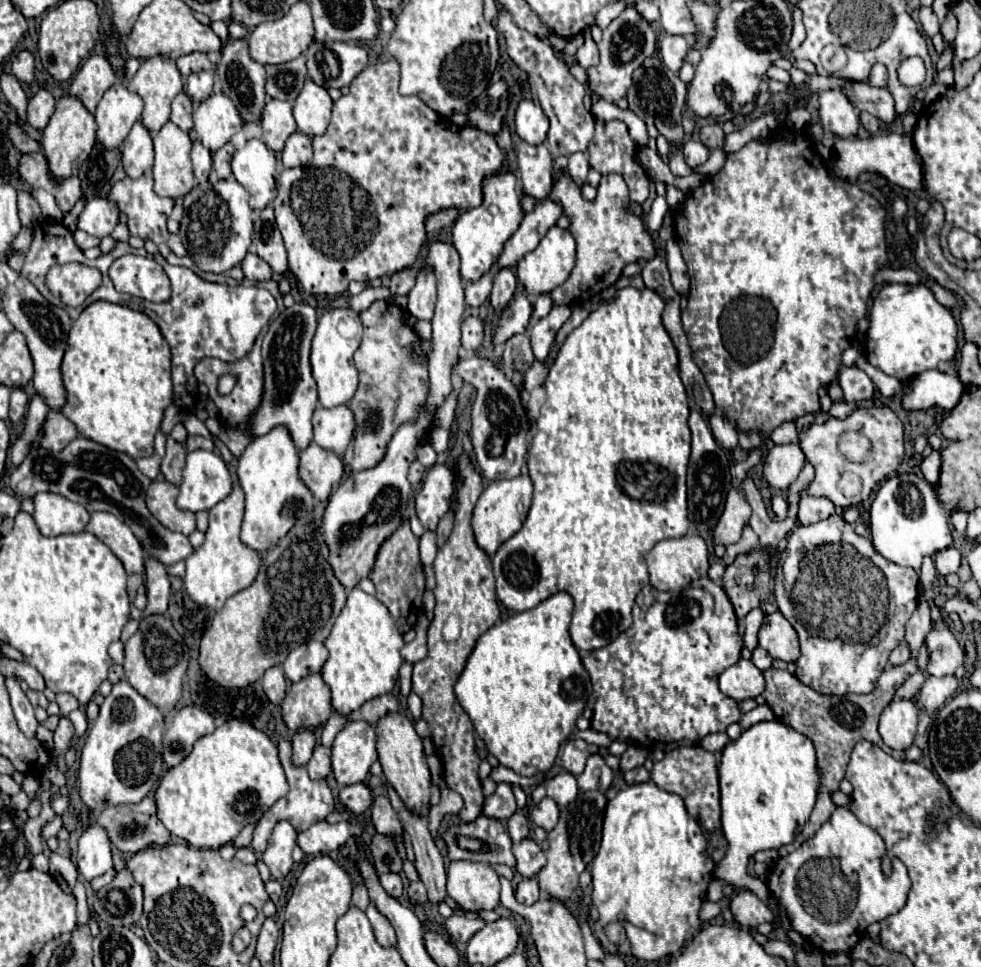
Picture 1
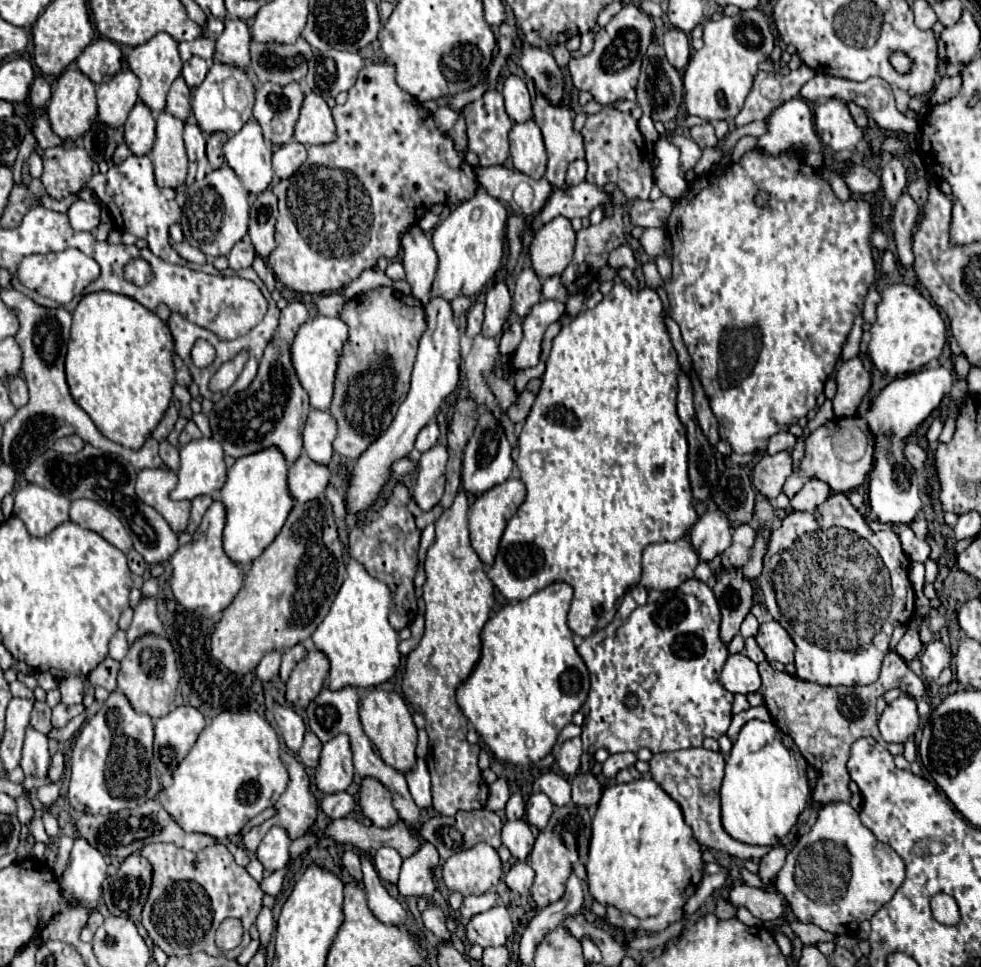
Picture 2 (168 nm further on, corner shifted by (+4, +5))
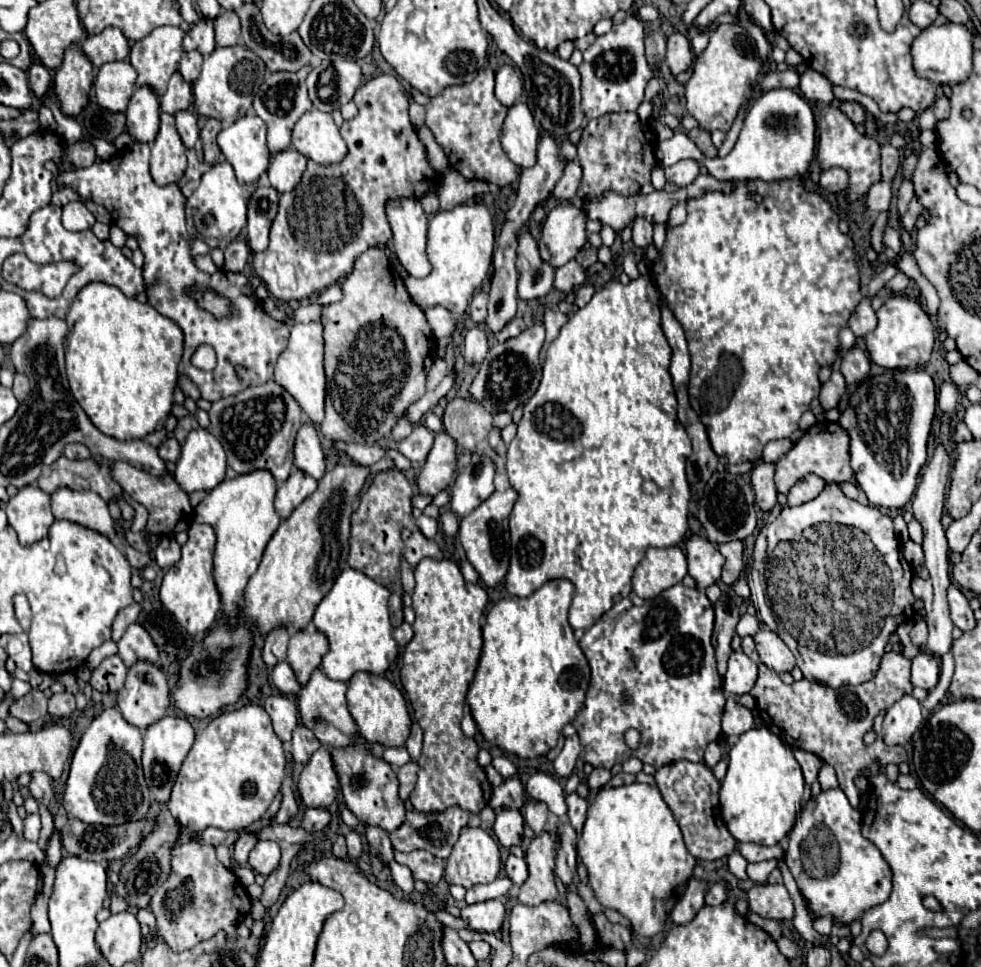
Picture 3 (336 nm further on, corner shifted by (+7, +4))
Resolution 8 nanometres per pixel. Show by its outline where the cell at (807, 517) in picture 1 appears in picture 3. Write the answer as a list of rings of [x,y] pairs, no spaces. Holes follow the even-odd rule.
[[[813,473],[801,477],[801,481],[797,481],[789,493],[787,493],[787,503],[793,507],[793,505],[803,505],[811,499],[815,499],[825,487],[825,481]]]

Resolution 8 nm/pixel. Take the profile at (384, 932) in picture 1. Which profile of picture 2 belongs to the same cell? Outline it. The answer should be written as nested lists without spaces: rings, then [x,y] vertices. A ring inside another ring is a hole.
[[[360,856],[360,860],[362,860],[362,874],[364,874],[364,892],[366,892],[368,908],[372,910],[372,914],[384,924],[396,924],[396,926],[404,924],[406,920],[404,906],[386,892],[372,862],[364,856]]]

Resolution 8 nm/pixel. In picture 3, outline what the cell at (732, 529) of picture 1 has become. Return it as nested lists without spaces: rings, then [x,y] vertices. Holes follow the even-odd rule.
[[[697,535],[687,543],[687,561],[689,575],[695,579],[697,589],[707,589],[721,579],[721,567],[725,559],[705,537]]]

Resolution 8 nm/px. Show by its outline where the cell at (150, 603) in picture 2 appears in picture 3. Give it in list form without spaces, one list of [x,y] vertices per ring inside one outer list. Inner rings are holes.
[[[139,623],[129,625],[127,633],[117,643],[117,647],[119,647],[117,655],[123,659],[127,669],[129,669],[129,665],[133,665],[137,661],[149,661],[153,665],[157,665],[157,661],[159,661],[159,651],[157,651],[153,639]]]

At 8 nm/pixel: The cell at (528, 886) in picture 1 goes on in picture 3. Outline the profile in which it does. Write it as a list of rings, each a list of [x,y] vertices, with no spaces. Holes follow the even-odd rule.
[[[509,855],[507,861],[505,861],[505,871],[507,871],[509,879],[511,879],[515,885],[523,885],[525,879],[527,879],[527,865],[525,865],[525,859],[523,859],[523,857]]]

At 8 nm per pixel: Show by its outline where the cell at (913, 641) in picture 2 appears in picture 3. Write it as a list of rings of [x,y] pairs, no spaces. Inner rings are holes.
[[[917,621],[911,629],[911,639],[913,639],[913,645],[917,647],[923,647],[925,641],[927,641],[927,623],[925,621]]]

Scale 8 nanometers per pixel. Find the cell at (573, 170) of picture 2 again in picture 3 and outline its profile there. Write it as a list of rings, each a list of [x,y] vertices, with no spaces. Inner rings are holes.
[[[569,161],[565,165],[561,179],[557,181],[557,185],[553,189],[553,195],[561,201],[573,201],[579,191],[579,183],[581,183],[581,165],[579,165],[579,161]]]

